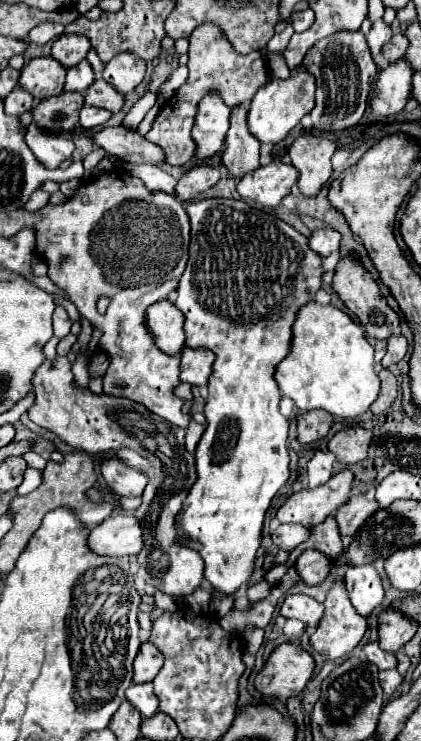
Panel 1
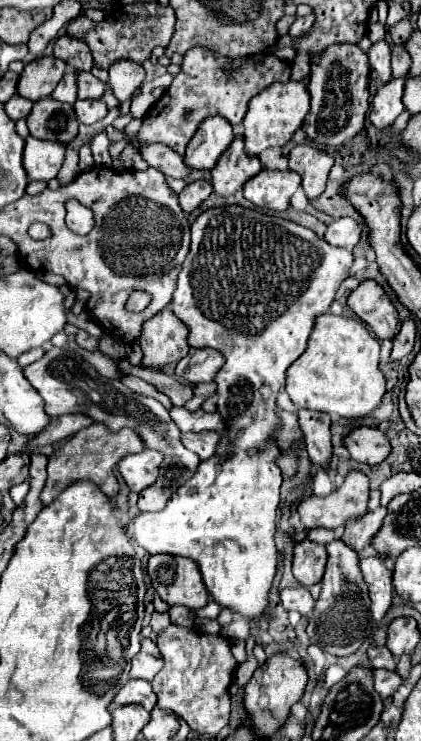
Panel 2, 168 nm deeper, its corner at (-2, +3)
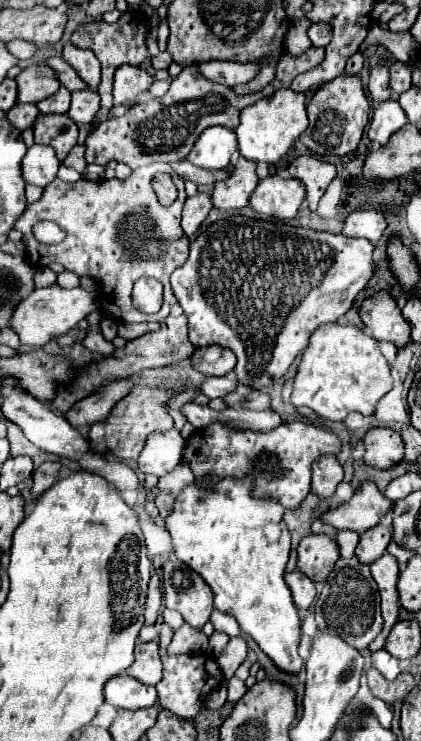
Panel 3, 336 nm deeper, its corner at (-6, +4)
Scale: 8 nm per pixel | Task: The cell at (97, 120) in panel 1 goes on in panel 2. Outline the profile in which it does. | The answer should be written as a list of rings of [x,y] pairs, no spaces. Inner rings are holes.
[[[77,100],[73,110],[83,124],[95,124],[107,116],[107,106],[103,100]]]

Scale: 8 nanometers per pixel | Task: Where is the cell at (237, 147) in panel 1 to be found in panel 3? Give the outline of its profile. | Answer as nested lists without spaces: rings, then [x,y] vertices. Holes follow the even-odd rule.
[[[239,157],[237,165],[231,169],[229,177],[215,183],[215,191],[211,195],[213,205],[223,211],[233,211],[233,209],[245,207],[251,193],[257,187],[255,167],[257,167],[255,161]]]

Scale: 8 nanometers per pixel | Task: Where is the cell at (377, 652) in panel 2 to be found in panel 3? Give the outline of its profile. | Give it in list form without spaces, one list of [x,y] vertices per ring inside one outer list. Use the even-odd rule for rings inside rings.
[[[385,649],[373,653],[371,661],[373,661],[373,667],[379,669],[387,679],[395,679],[399,675],[399,671],[401,671],[399,669],[399,661],[393,655],[389,655]]]

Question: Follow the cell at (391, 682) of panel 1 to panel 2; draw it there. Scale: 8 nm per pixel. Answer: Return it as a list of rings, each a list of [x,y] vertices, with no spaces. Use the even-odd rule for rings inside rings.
[[[373,670],[373,676],[375,676],[375,690],[381,694],[381,698],[391,698],[403,682],[397,672],[389,670]]]

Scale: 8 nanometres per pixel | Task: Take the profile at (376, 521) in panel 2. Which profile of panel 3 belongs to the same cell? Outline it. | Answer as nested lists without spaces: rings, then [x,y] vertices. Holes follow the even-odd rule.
[[[379,523],[379,525],[371,527],[369,531],[361,533],[357,549],[355,549],[355,555],[357,555],[357,559],[361,563],[369,565],[369,563],[373,563],[375,559],[379,559],[385,553],[389,541],[391,541],[389,527],[383,525],[383,523]]]

